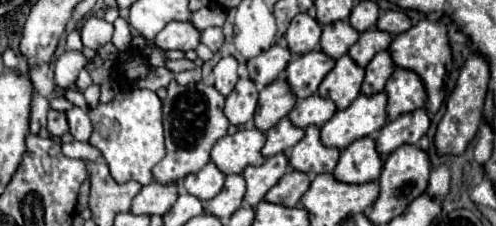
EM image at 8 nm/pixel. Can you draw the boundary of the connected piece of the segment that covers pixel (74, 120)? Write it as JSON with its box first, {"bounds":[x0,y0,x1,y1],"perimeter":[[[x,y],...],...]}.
{"bounds":[67,107,93,141],"perimeter":[[[73,107],[67,111],[67,121],[69,121],[69,133],[77,139],[77,141],[89,141],[91,133],[93,133],[93,125],[91,125],[91,119],[89,115],[79,109],[79,107]]]}

